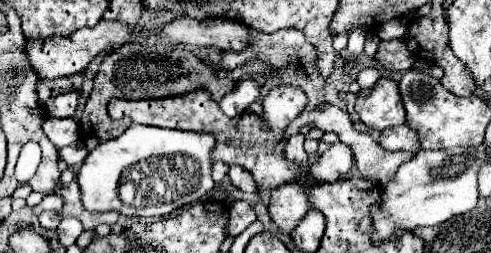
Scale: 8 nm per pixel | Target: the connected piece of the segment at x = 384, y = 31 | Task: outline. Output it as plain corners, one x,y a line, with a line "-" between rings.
395,18
393,22
385,22
385,26
381,26
381,30
377,30
377,36
381,40
393,40
393,38
403,38
407,26
403,20

